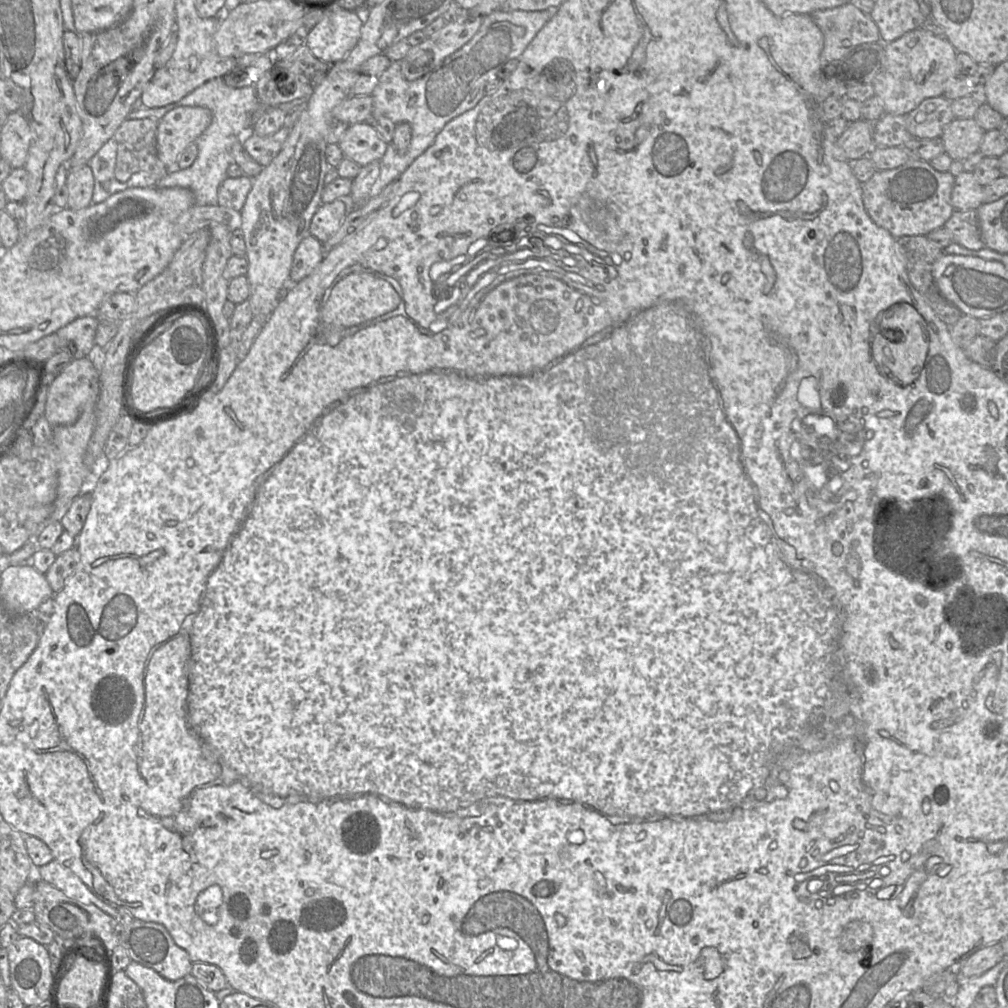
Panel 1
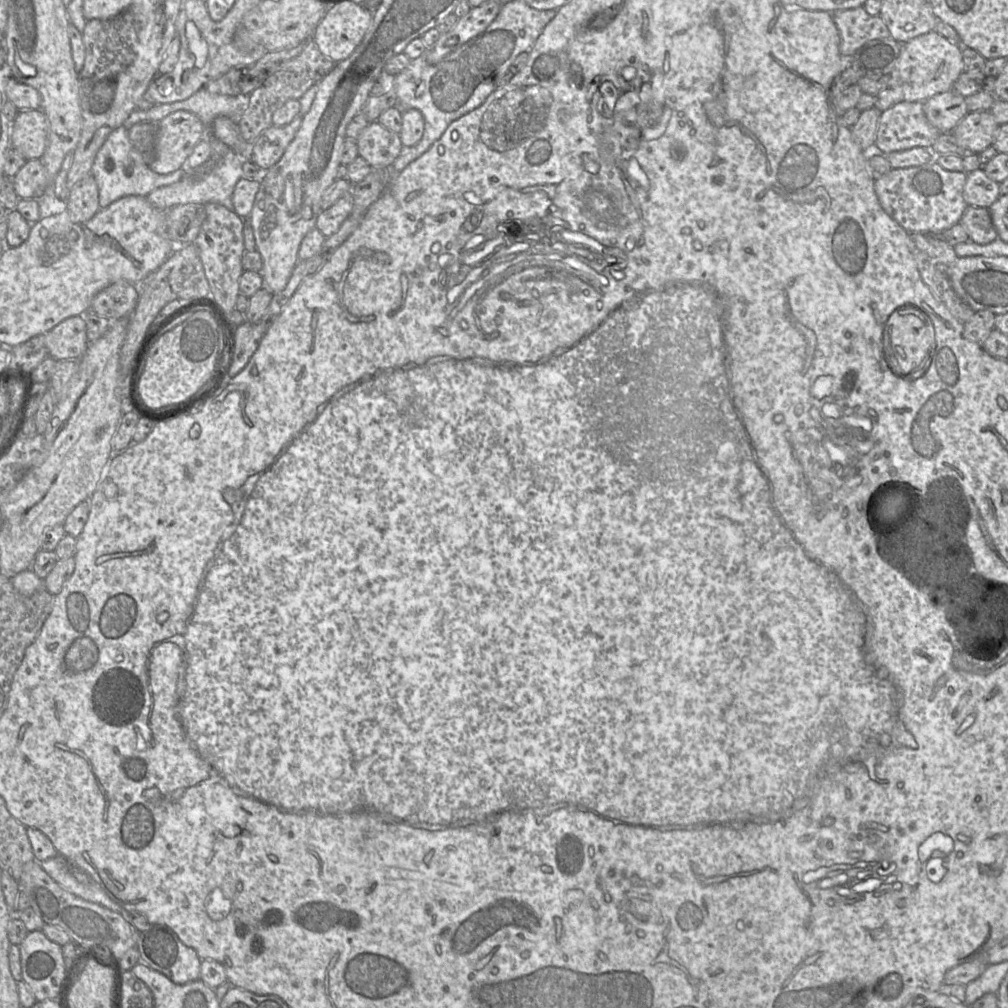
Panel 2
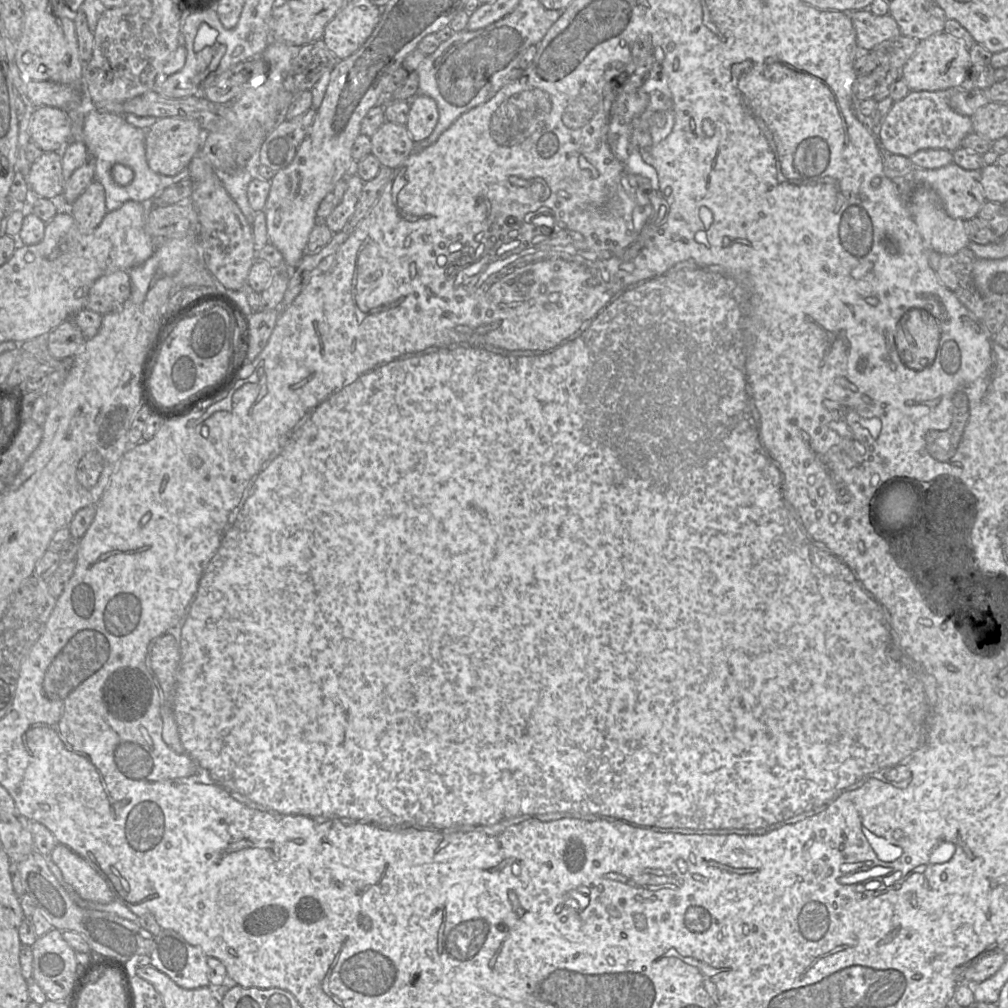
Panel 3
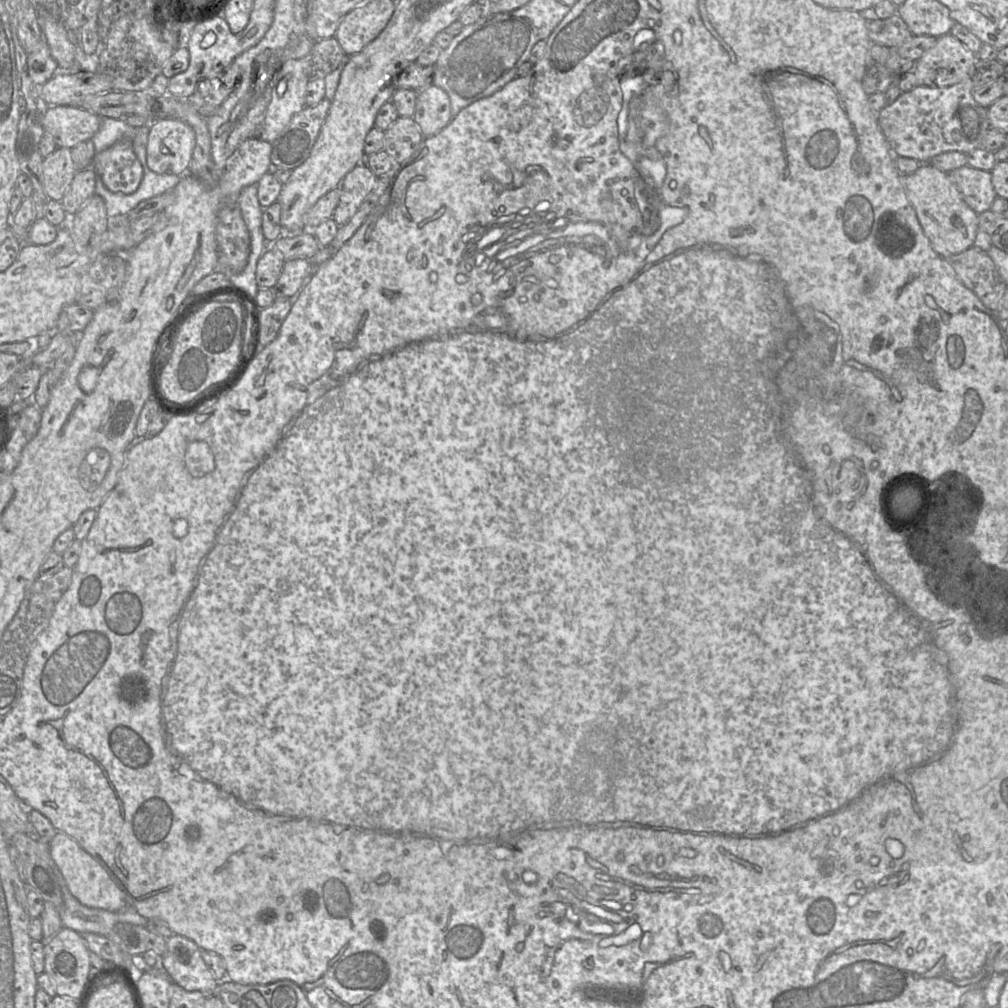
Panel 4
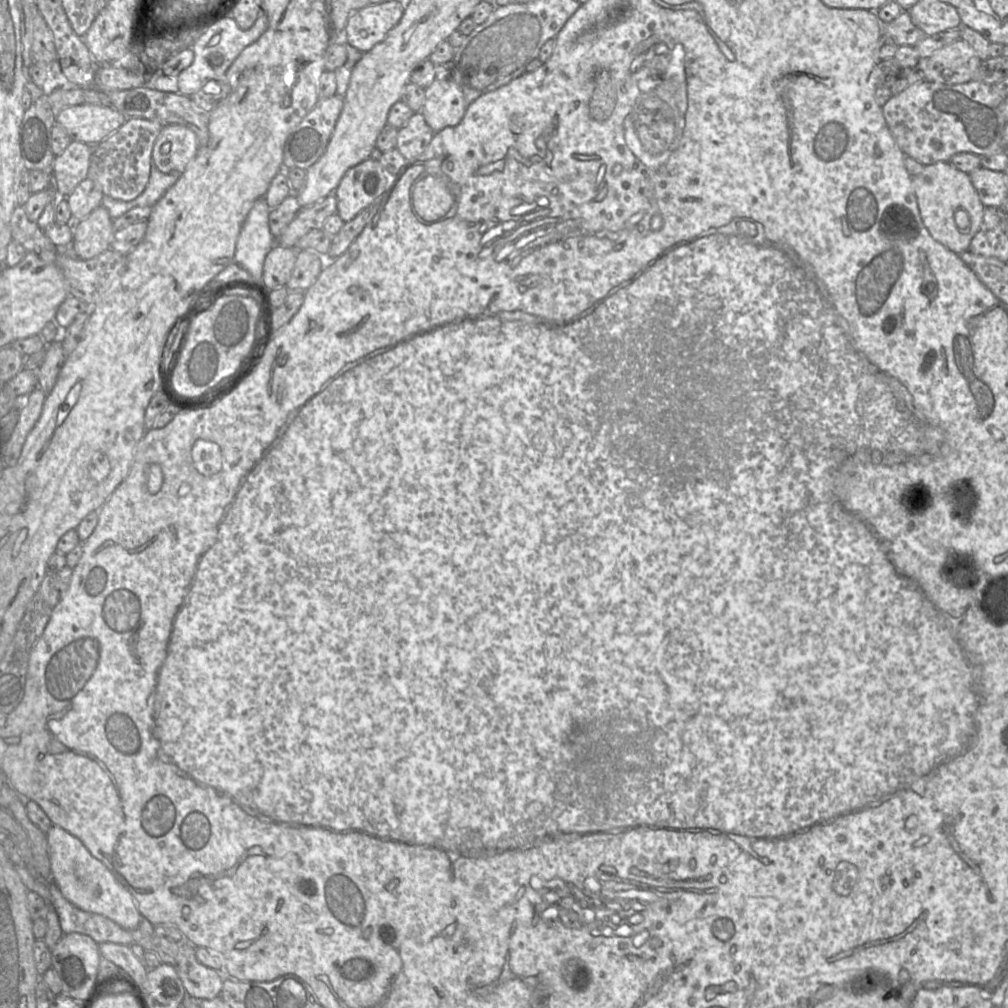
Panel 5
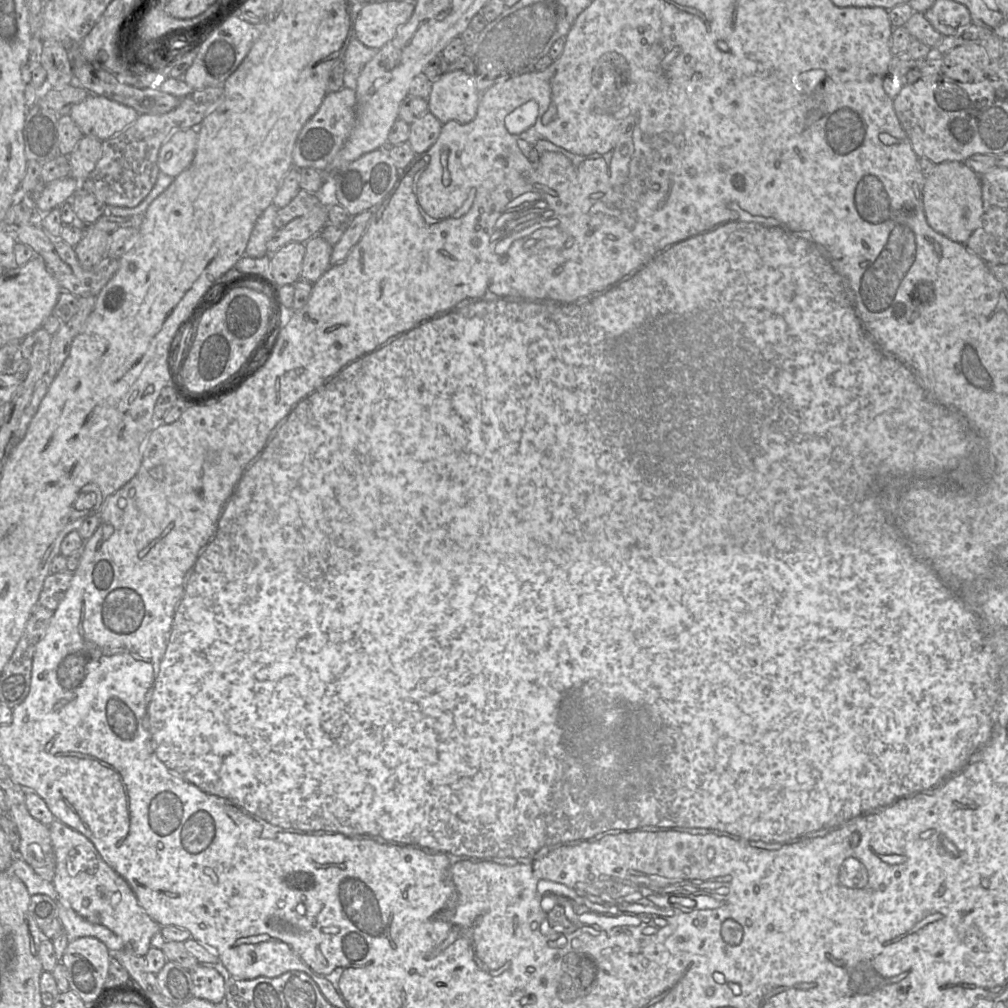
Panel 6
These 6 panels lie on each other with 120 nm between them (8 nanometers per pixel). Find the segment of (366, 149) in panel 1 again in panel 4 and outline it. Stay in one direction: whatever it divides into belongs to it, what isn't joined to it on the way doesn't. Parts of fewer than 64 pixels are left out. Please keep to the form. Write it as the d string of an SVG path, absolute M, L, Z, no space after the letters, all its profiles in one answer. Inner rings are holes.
M398 117L384 131L384 147L398 164L406 162L421 146L424 136L413 117Z

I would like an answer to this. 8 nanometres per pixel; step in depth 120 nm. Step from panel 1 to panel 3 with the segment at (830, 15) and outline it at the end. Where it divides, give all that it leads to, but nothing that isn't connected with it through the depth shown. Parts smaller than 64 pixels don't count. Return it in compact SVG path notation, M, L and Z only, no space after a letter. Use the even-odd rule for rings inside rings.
M869 9L849 13L856 32L859 51L872 50L877 44L901 35L896 20L889 14L876 15Z

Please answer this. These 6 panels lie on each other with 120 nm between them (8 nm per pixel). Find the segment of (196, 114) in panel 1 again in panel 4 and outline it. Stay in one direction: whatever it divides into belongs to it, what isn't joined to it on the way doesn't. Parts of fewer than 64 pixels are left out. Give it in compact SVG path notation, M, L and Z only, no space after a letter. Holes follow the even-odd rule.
M167 117L149 124L148 167L158 174L183 176L188 173L196 145L193 128L186 122Z

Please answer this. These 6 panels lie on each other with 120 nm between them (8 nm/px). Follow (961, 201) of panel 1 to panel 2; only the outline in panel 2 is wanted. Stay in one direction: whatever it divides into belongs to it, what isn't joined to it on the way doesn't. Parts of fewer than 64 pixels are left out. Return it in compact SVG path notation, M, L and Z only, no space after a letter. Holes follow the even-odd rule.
M983 168L967 173L963 197L969 206L988 208L1000 195L1000 184L990 179Z

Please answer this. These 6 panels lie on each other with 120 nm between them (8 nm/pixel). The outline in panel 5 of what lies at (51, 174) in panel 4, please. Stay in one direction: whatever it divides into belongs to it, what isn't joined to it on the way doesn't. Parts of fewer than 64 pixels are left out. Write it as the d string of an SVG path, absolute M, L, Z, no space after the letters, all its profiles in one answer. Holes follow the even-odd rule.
M72 141L53 162L53 188L59 197L67 197L76 186L88 177L93 147Z

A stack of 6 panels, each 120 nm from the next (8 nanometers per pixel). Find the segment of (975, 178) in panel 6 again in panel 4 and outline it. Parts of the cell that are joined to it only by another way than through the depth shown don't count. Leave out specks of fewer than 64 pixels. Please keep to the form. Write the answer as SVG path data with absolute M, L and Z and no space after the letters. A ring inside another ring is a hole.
M920 163L916 171L901 175L901 183L925 235L940 256L946 258L974 246L979 231L979 214L964 201L958 187L947 172L930 163Z

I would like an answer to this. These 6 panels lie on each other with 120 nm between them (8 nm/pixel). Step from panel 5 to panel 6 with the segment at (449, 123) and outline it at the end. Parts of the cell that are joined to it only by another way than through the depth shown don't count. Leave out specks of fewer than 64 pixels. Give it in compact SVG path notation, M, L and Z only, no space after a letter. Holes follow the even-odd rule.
M463 70L446 72L433 82L428 101L428 111L442 124L457 121L467 124L476 117L481 93L476 87L474 78Z

